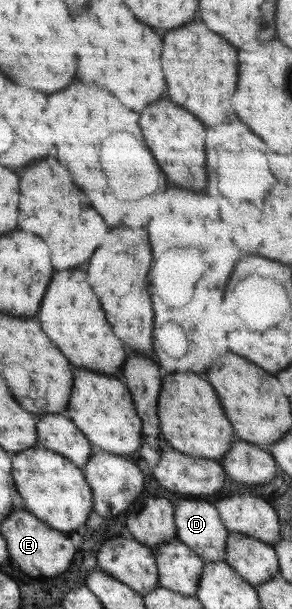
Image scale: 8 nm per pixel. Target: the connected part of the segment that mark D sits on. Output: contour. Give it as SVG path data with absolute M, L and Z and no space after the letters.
M181 501L173 507L176 538L205 563L224 561L227 531L213 503Z

